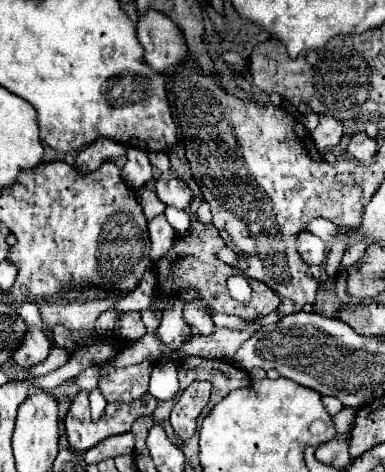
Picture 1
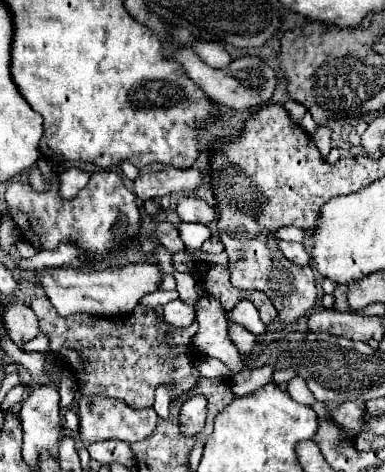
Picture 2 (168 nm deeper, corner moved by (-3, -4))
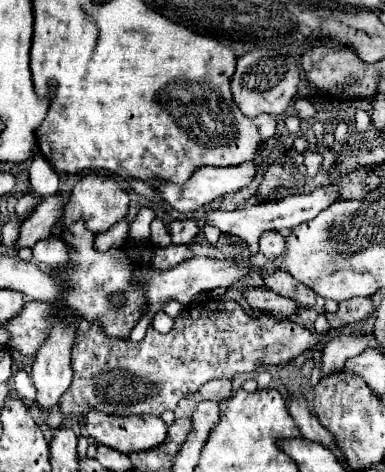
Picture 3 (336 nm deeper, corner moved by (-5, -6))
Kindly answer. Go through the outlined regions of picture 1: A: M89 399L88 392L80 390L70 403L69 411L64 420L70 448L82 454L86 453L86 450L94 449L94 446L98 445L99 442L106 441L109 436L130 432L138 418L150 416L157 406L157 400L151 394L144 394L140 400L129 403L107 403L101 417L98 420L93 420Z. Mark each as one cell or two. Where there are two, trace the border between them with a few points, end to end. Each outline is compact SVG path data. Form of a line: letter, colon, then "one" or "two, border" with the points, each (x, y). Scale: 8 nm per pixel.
A: one

